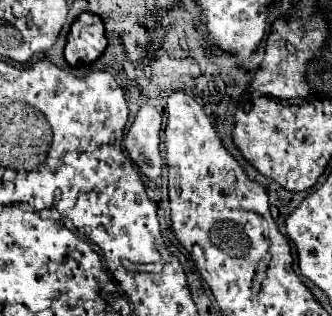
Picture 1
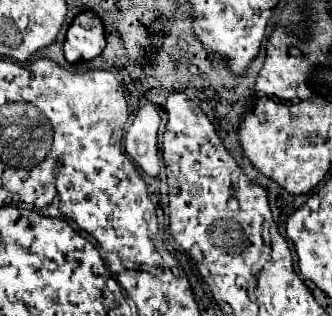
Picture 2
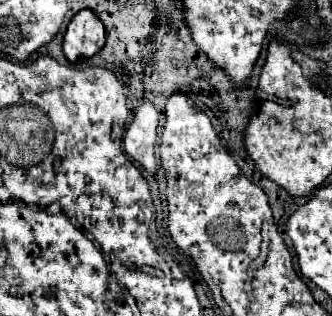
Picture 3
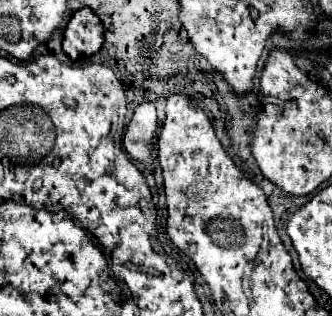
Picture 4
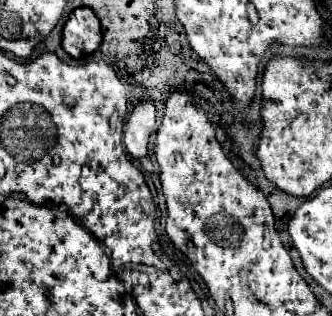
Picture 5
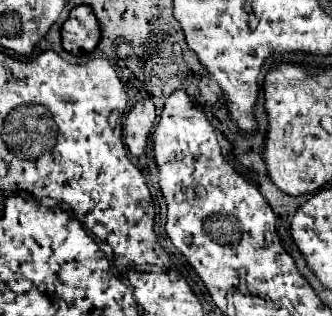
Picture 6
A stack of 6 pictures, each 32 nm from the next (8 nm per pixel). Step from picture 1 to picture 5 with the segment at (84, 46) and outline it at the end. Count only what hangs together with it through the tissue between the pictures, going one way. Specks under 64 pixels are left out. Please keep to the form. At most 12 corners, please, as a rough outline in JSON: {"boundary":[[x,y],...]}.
{"boundary":[[76,8],[62,32],[62,48],[84,58],[102,44],[90,8]]}

